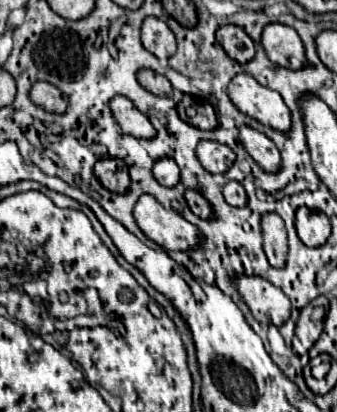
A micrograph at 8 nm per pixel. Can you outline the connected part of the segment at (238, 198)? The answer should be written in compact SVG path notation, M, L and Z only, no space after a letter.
M230 181L226 187L224 187L224 199L226 203L234 205L234 207L244 207L248 203L248 197L246 197L246 191L244 187L238 183L238 181Z

